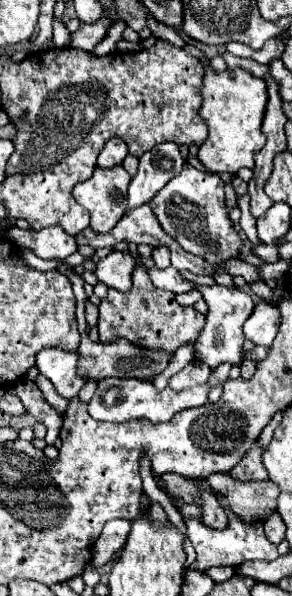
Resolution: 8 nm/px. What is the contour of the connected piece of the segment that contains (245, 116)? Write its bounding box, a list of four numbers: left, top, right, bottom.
[184,42,266,174]

